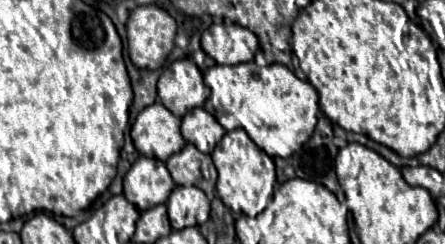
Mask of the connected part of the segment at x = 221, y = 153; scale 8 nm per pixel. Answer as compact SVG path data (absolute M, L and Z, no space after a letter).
M244 129L228 131L222 137L222 141L216 145L216 149L212 151L212 161L218 169L216 191L226 207L230 207L234 213L244 213L248 217L256 217L268 207L274 195L276 175L274 171L266 171L264 161L262 161L262 151L244 133Z

